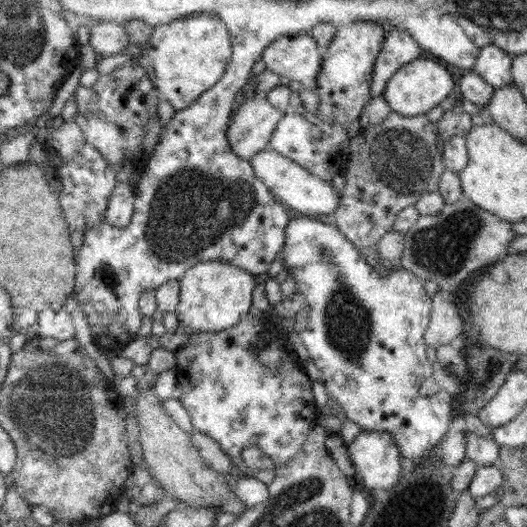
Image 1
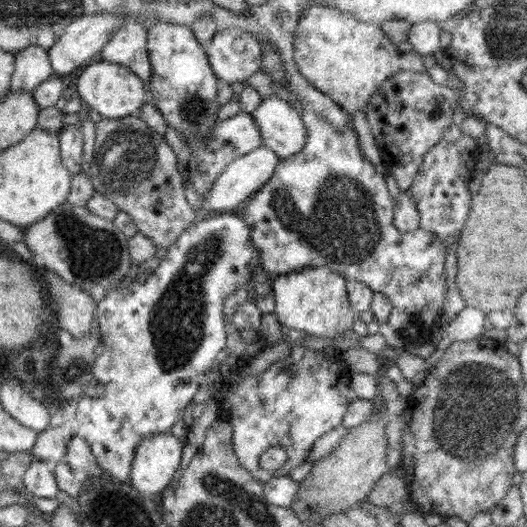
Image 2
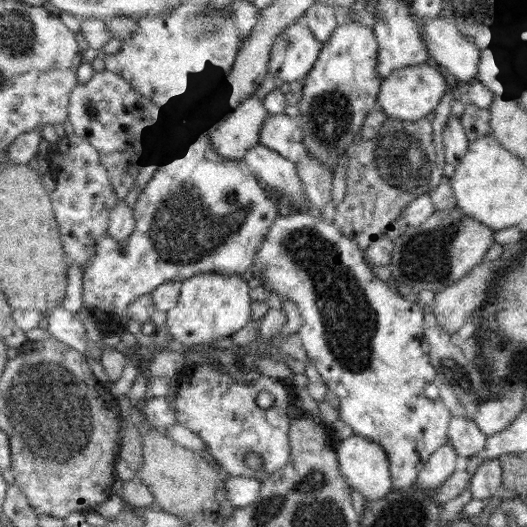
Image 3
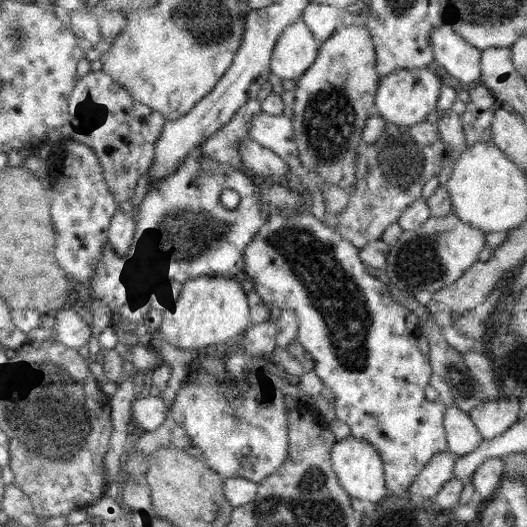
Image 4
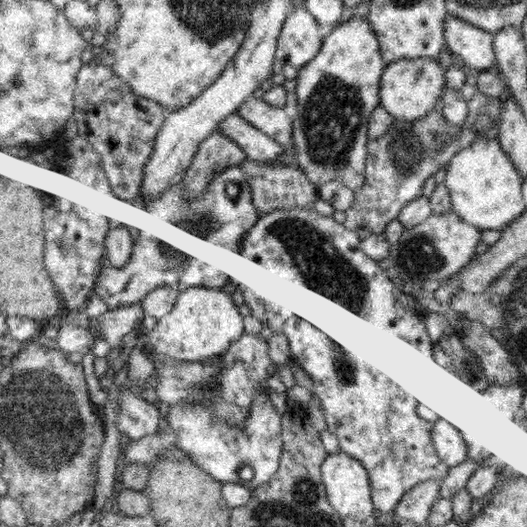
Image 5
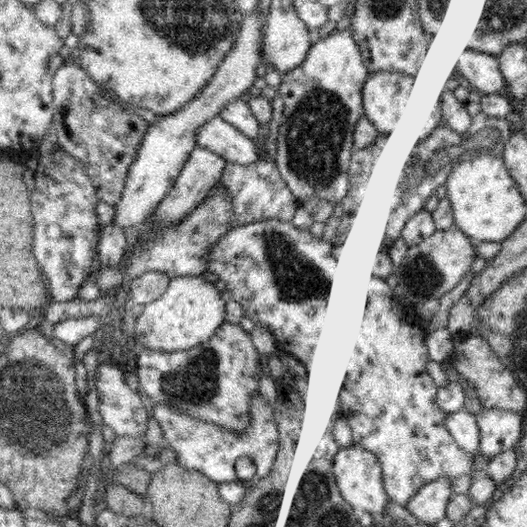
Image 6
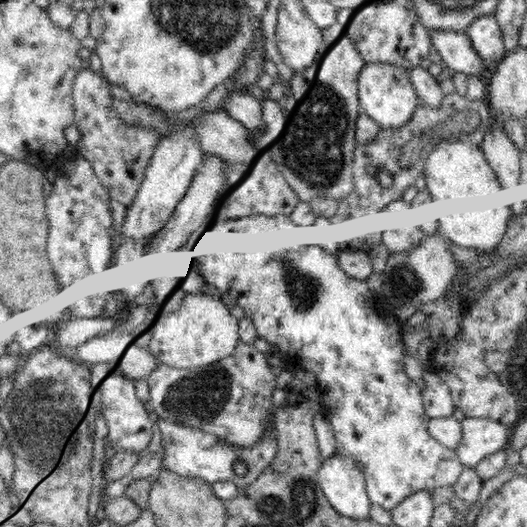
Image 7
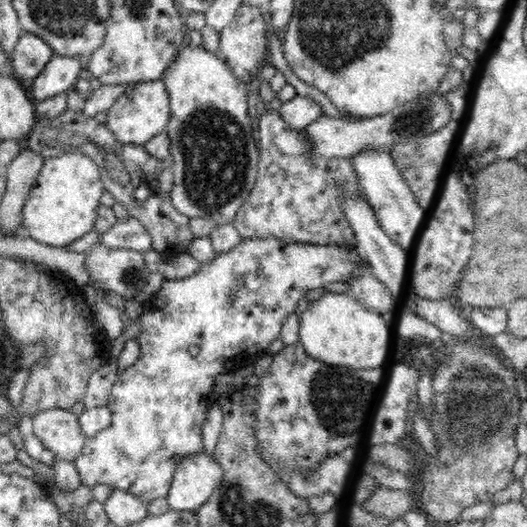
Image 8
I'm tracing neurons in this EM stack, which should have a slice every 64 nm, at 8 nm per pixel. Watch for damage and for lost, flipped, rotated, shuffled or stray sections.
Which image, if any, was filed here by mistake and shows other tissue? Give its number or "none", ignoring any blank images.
none

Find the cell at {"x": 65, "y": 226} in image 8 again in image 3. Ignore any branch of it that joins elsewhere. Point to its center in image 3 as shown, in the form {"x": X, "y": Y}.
{"x": 490, "y": 185}

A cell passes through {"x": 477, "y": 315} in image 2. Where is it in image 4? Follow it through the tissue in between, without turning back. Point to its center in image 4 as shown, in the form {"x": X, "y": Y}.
{"x": 69, "y": 329}

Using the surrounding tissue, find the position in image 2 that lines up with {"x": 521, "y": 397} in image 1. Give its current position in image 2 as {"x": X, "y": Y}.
{"x": 5, "y": 397}

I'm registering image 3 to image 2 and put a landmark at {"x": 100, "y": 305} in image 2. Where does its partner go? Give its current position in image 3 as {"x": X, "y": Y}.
{"x": 426, "y": 305}

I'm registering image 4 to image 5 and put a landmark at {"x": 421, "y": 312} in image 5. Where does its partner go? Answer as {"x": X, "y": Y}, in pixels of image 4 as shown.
{"x": 413, "y": 327}

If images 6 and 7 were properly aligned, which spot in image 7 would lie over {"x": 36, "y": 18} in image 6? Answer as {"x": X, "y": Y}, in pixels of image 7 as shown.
{"x": 57, "y": 22}

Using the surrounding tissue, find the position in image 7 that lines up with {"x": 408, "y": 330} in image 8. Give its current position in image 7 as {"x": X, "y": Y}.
{"x": 110, "y": 352}

